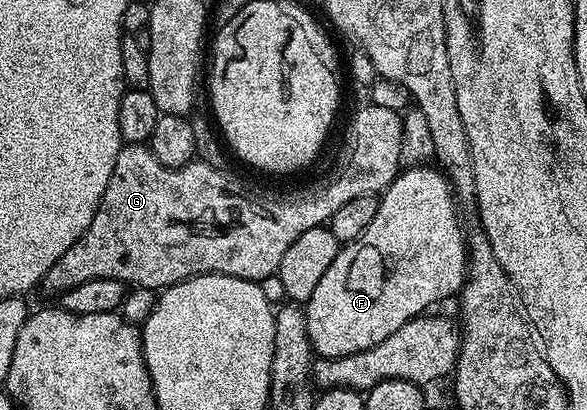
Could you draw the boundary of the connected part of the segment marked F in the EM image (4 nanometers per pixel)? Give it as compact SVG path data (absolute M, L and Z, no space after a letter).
M432 165L401 170L389 187L379 196L378 213L370 221L366 233L355 243L341 246L334 265L326 269L318 289L308 299L308 336L313 352L325 359L346 357L362 349L386 341L390 333L402 329L408 319L417 319L439 299L459 296L468 277L468 245L466 232L458 214L456 196L444 172Z

